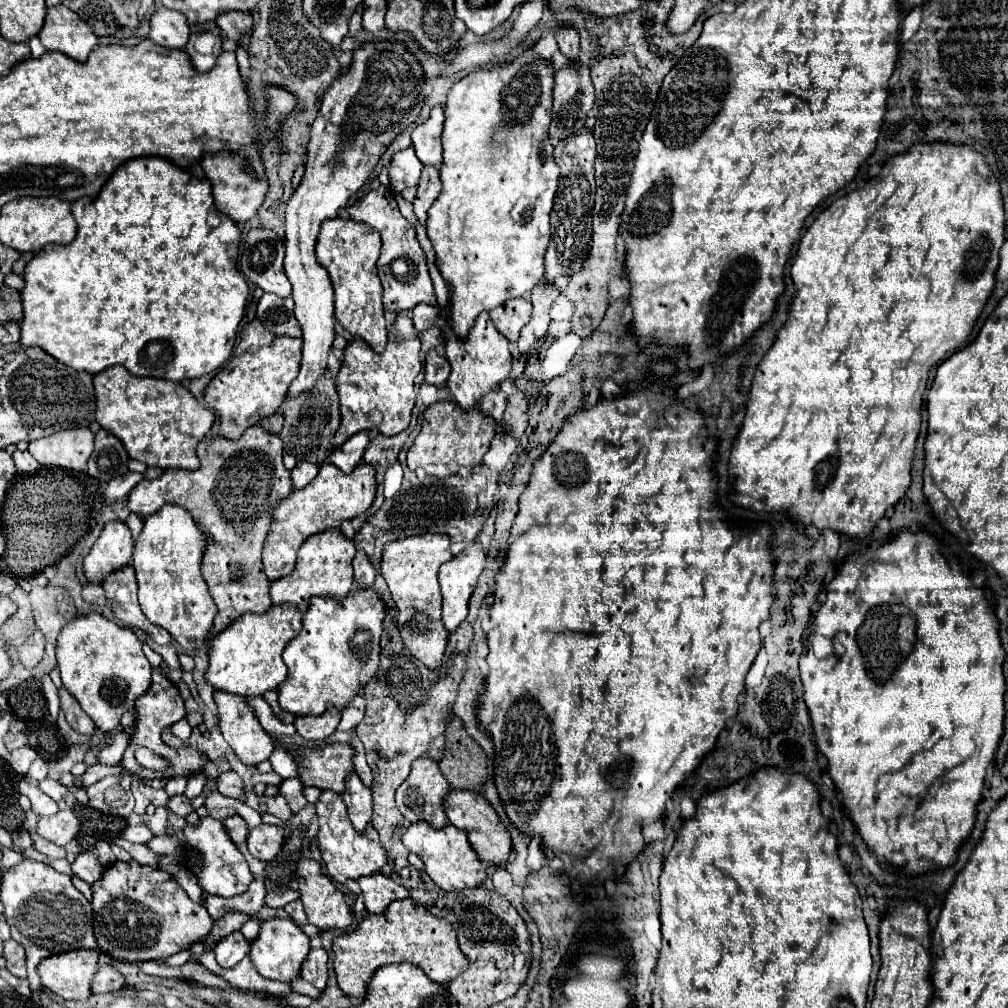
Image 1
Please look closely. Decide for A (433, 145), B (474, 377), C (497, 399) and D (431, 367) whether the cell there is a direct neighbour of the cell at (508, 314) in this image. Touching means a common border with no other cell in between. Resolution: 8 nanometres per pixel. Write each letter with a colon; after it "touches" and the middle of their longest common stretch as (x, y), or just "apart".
A: apart
B: touches (497, 329)
C: apart
D: apart

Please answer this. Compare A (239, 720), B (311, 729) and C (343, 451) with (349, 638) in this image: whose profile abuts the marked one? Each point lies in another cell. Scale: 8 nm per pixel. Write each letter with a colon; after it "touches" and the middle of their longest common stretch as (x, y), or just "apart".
A: apart
B: touches (321, 713)
C: apart

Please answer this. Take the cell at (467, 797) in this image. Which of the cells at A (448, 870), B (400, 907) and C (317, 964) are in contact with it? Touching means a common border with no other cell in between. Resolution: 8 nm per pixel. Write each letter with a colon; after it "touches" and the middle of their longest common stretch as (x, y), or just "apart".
A: touches (470, 844)
B: apart
C: apart

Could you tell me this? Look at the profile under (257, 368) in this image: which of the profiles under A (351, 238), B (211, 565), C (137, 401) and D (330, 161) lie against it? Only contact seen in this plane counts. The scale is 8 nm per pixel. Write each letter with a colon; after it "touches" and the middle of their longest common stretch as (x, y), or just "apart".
A: apart
B: touches (240, 436)
C: touches (208, 408)
D: touches (298, 368)

